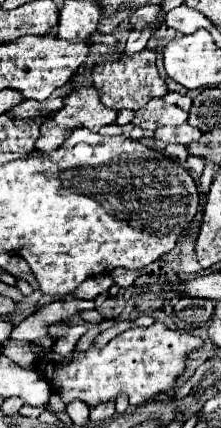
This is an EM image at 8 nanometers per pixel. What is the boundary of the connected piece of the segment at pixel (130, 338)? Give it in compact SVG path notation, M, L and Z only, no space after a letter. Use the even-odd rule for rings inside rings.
M154 323L150 327L134 327L120 335L116 335L106 347L96 349L94 345L86 353L72 351L66 357L60 357L54 351L44 353L42 363L38 365L44 369L46 377L52 381L52 387L60 393L64 403L74 399L84 401L88 407L94 407L104 401L114 401L118 393L128 393L130 405L138 407L162 391L168 391L176 379L184 373L186 357L192 349L200 347L200 337L178 333L168 329L162 323ZM60 357L60 359L48 359ZM68 369L68 371L66 371Z

